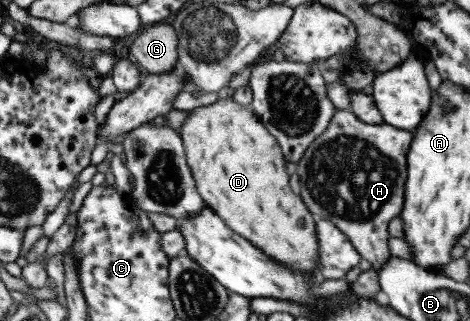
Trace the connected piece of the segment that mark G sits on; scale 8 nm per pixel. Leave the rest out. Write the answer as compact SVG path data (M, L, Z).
M169 22L146 27L129 50L130 58L150 74L162 75L177 69L178 35Z

